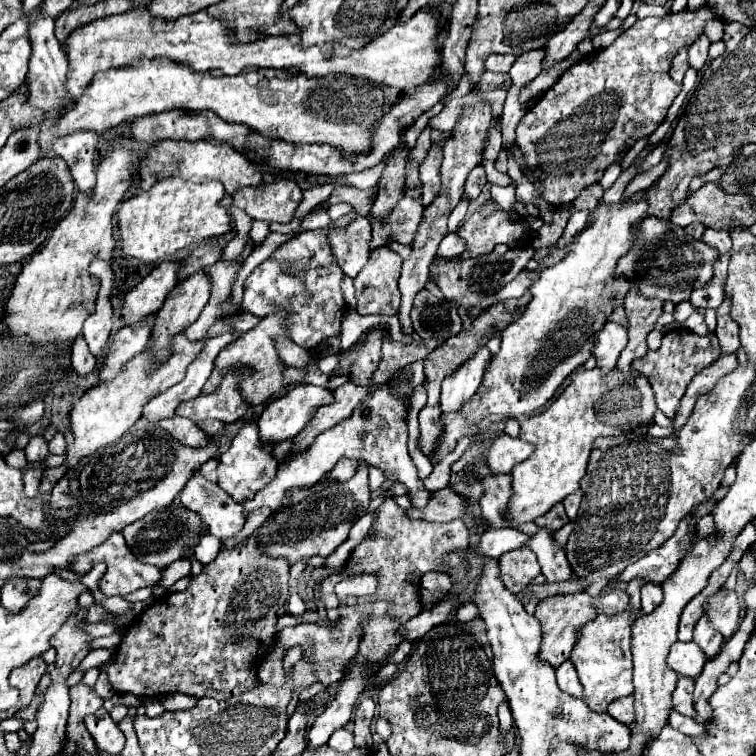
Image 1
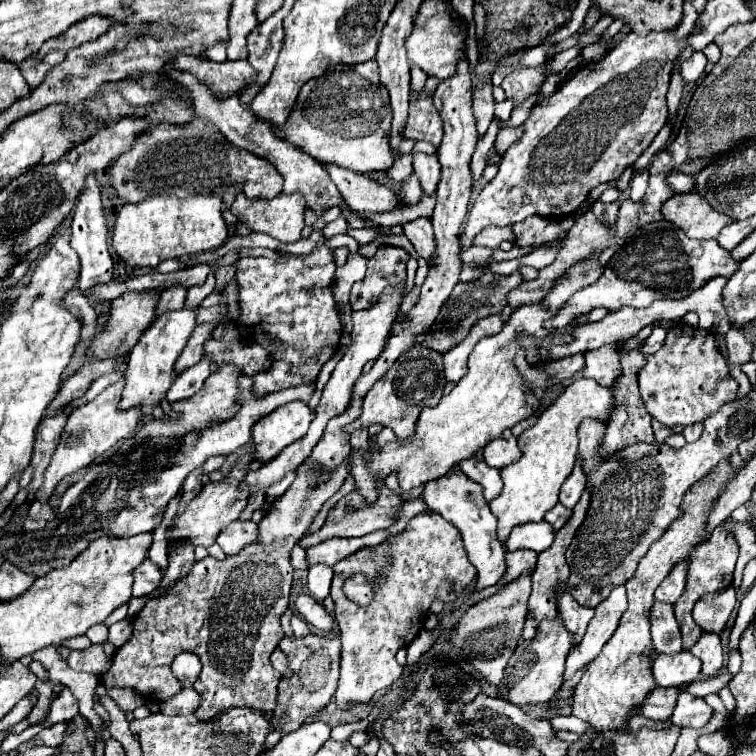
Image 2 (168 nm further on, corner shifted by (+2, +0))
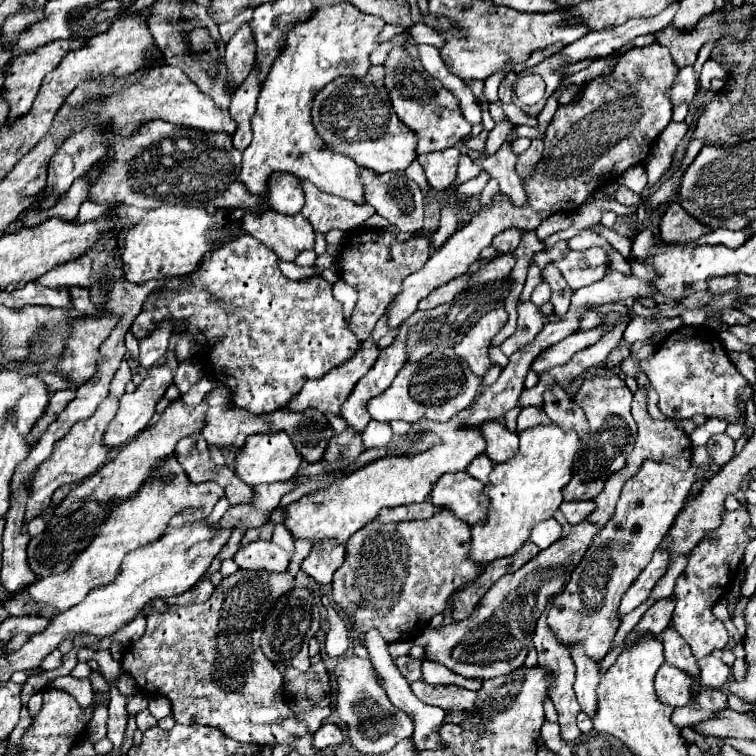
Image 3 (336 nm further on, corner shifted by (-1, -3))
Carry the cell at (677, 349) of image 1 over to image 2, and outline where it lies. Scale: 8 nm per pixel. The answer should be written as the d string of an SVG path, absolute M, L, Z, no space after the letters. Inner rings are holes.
M677 324L667 332L667 340L661 346L661 350L647 356L645 360L647 360L647 364L639 370L641 398L645 402L647 412L665 426L673 426L673 424L687 426L687 424L703 422L705 418L715 414L721 406L725 406L727 402L733 402L733 398L737 394L739 384L729 376L727 362L725 362L723 354L717 350L715 334L711 330L701 330L699 326Z

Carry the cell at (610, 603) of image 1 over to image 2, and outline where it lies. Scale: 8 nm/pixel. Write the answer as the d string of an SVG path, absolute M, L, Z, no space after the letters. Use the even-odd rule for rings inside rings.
M545 620L539 628L539 634L531 642L521 642L519 648L513 652L507 668L505 678L499 684L499 698L509 700L513 704L525 706L537 706L551 700L551 696L561 688L563 684L563 670L565 670L565 658L573 646L573 636L565 630L565 626L555 620ZM523 646L523 648L521 648Z

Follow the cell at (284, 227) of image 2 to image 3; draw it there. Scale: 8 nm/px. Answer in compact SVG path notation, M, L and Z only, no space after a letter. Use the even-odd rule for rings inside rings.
M246 213L242 227L248 235L272 249L282 261L294 261L300 251L314 247L314 229L302 213Z

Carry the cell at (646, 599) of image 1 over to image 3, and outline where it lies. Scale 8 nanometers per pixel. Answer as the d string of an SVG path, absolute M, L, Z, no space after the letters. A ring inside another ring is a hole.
M674 627L664 629L662 643L664 643L666 663L670 663L670 665L674 665L674 667L678 667L694 677L694 689L692 689L692 695L694 695L698 691L700 681L698 681L698 665L696 665L694 655L688 649L688 643L680 637L680 633L676 633Z

